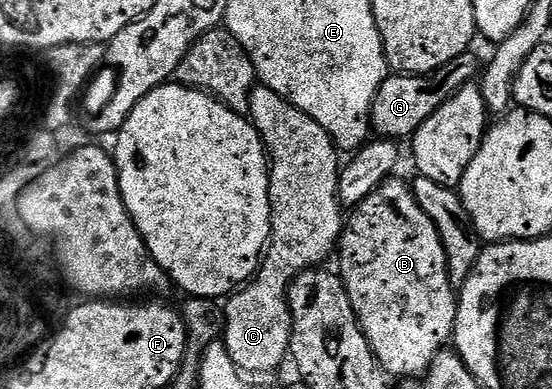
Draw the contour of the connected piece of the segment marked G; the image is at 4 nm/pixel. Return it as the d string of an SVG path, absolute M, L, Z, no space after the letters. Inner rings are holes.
M466 52L427 75L385 77L382 87L378 87L372 99L370 125L375 136L380 139L411 138L418 131L418 127L422 127L422 123L426 123L426 119L430 119L430 115L434 115L438 107L442 107L442 103L449 101L463 85L469 84L477 76L476 61L472 56L471 52Z

